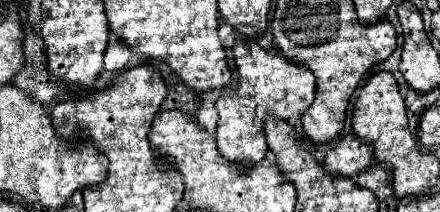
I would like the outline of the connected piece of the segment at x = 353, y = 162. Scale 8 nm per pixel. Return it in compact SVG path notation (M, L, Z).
M354 135L344 137L336 147L332 147L326 153L324 165L326 173L330 175L342 175L342 177L356 177L360 171L366 171L370 165L374 165L370 145L360 141Z

